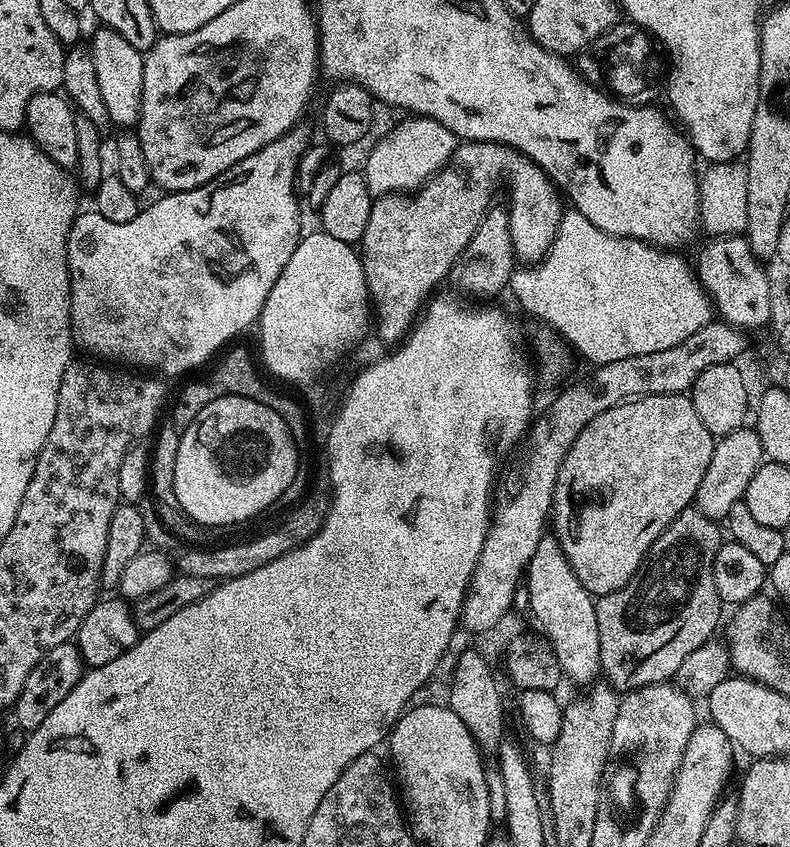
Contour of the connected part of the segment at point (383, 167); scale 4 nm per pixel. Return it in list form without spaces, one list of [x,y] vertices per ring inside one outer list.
[[[413,115],[411,118],[404,118],[400,125],[393,132],[388,132],[368,152],[368,161],[362,167],[364,181],[372,191],[373,197],[390,196],[393,194],[411,194],[417,188],[422,187],[439,168],[444,167],[454,154],[458,138],[442,122],[438,122],[429,116]]]

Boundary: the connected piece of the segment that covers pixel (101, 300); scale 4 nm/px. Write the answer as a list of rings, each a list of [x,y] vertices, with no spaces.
[[[300,126],[293,128],[282,138],[262,146],[262,150],[242,158],[242,162],[230,166],[230,170],[218,174],[213,180],[194,190],[161,195],[161,200],[154,201],[149,208],[148,205],[141,207],[140,213],[130,222],[122,222],[121,224],[110,222],[110,218],[102,218],[102,214],[98,214],[95,210],[81,211],[72,224],[68,239],[73,341],[79,347],[81,344],[86,351],[93,352],[96,356],[105,356],[108,359],[105,361],[115,362],[120,366],[135,366],[140,370],[165,372],[165,374],[160,374],[168,377],[180,376],[183,372],[188,372],[191,368],[206,363],[227,340],[234,339],[239,332],[246,331],[251,324],[253,327],[259,321],[260,312],[264,309],[264,303],[274,286],[274,282],[278,282],[278,274],[282,274],[286,262],[290,262],[290,254],[294,254],[297,244],[302,239],[300,208],[296,205],[296,167],[305,148],[309,147],[310,144],[310,139],[308,140],[307,134],[302,129],[303,127]]]

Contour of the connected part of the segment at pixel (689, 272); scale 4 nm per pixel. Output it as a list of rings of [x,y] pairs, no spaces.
[[[568,210],[560,217],[556,237],[548,253],[544,255],[544,259],[533,263],[531,266],[513,268],[512,277],[508,279],[508,288],[510,292],[516,295],[517,302],[530,315],[544,320],[540,322],[551,326],[552,330],[565,344],[571,346],[575,351],[577,348],[586,359],[592,360],[593,365],[618,362],[618,358],[630,358],[634,354],[654,354],[654,350],[670,350],[670,346],[678,346],[678,342],[686,342],[686,338],[690,338],[690,334],[694,334],[694,330],[702,330],[702,326],[706,326],[713,319],[714,305],[712,301],[708,299],[707,292],[700,285],[693,265],[689,261],[687,264],[680,256],[683,255],[672,250],[661,250],[655,244],[646,243],[645,240],[631,240],[625,236],[606,234],[602,230],[598,230],[598,226],[594,226],[594,222],[587,220],[581,212]]]

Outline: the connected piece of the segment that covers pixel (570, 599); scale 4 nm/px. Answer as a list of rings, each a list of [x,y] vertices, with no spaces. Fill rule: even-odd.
[[[545,534],[538,542],[538,548],[528,562],[526,586],[527,582],[532,616],[540,623],[539,631],[551,642],[561,673],[576,684],[591,685],[602,672],[596,600],[586,586],[582,586],[555,534]]]

